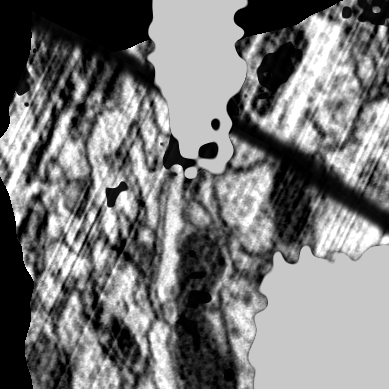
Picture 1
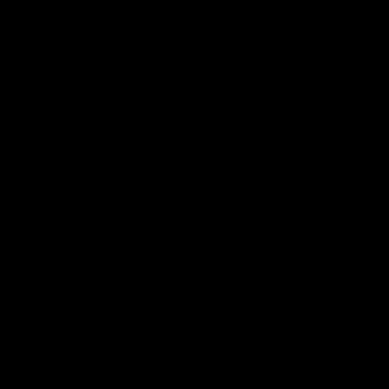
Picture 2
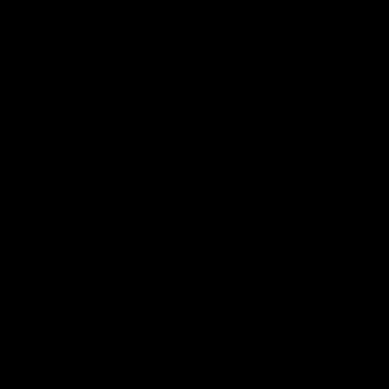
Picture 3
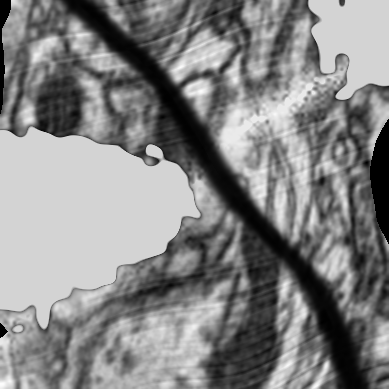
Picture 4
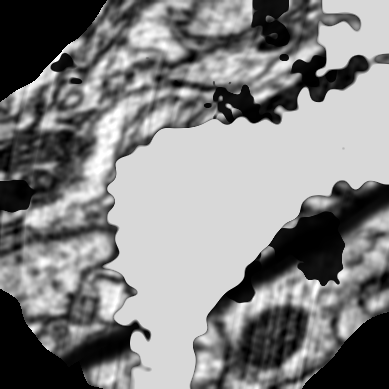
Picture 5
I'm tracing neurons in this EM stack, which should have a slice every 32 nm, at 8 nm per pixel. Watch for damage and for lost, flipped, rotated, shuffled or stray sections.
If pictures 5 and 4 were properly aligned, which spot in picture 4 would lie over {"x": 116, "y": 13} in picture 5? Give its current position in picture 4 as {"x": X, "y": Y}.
{"x": 371, "y": 255}

